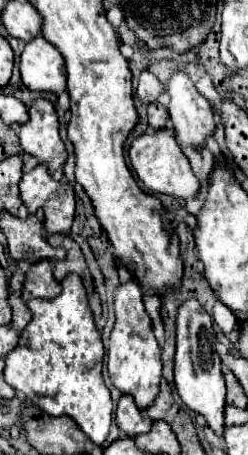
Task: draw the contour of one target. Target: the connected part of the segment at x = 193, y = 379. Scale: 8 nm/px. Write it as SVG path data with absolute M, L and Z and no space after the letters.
M188 297L178 305L176 311L176 357L174 357L174 377L176 389L184 405L206 417L206 423L214 429L218 437L224 431L224 377L220 371L220 357L216 353L216 331L212 325L212 315L200 305L196 297Z

